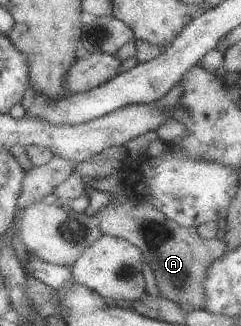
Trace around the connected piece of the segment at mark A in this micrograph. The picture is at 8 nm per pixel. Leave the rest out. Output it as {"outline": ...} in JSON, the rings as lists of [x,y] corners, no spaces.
{"outline":[[[133,198],[121,205],[111,205],[108,201],[92,216],[101,234],[123,238],[140,249],[142,261],[149,265],[161,297],[177,304],[189,304],[195,310],[202,309],[204,293],[201,280],[207,266],[224,254],[224,239],[200,238],[194,227],[177,225],[154,207]]]}

